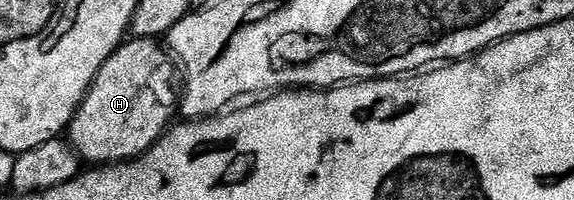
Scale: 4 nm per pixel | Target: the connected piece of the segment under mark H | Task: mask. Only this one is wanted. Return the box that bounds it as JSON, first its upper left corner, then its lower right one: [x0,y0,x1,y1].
[68,37,180,166]

